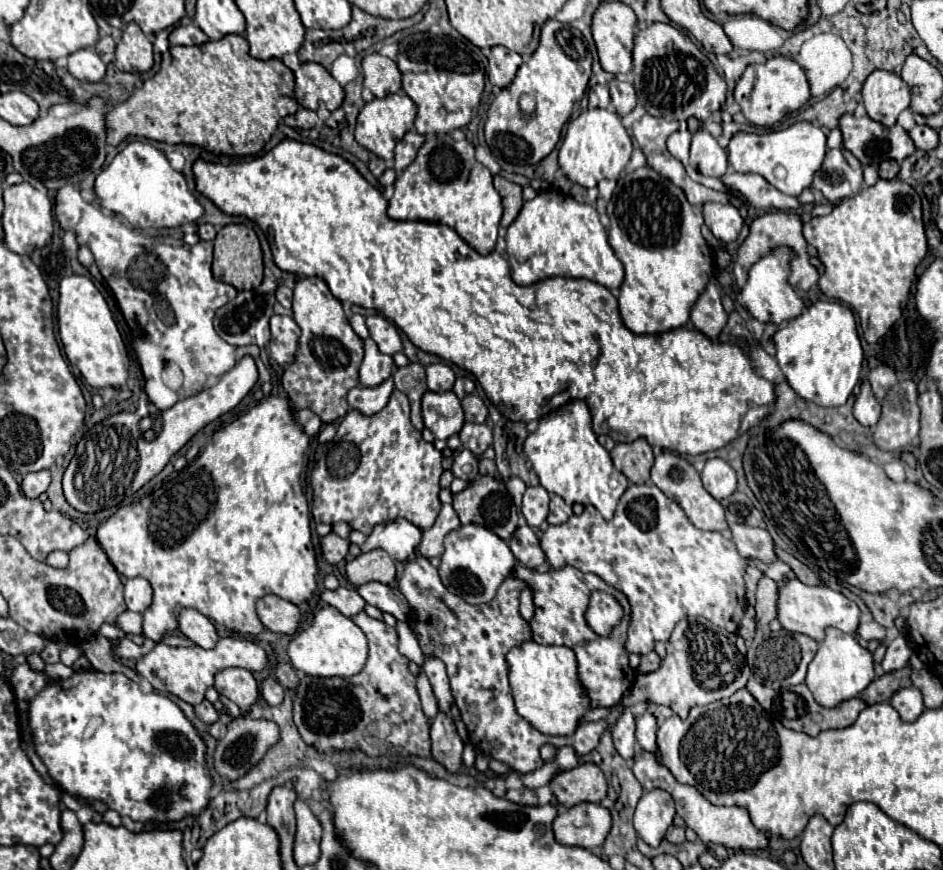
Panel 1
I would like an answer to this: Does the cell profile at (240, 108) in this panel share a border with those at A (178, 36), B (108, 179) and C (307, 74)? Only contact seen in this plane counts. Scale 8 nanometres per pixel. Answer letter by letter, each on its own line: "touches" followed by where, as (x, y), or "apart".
A: touches (189, 46)
B: touches (149, 140)
C: touches (294, 90)

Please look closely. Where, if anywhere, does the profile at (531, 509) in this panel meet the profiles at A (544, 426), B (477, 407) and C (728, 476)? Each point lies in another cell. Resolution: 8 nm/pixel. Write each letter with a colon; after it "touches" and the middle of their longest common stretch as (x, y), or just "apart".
A: touches (545, 489)
B: apart
C: apart

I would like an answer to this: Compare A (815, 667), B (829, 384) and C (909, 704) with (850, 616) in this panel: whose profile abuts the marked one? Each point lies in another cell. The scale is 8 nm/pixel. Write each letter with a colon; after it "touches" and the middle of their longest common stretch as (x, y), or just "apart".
A: touches (839, 630)
B: apart
C: apart

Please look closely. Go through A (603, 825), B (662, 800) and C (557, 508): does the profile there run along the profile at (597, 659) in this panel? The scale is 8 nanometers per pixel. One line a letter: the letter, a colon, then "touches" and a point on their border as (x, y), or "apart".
A: apart
B: apart
C: apart

